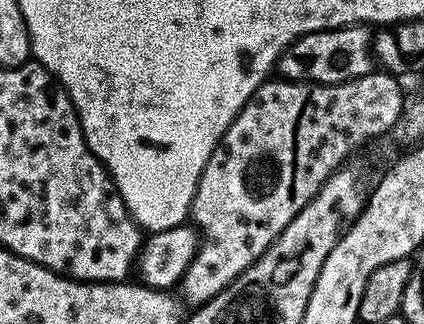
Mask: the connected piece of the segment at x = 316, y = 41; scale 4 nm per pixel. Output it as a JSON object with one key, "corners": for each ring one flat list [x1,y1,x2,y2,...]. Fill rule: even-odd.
{"corners":[[364,24,304,34,280,53,275,73,289,82,310,82,317,86,337,86,361,78,374,70,373,35,373,31]]}

